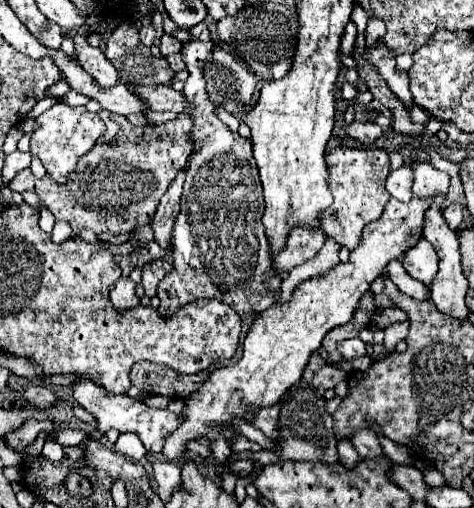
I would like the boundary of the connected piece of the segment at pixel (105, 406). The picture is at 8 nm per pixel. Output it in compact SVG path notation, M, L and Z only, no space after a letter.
M78 380L72 384L72 394L74 400L86 408L88 412L92 412L98 418L98 432L106 432L110 428L116 428L120 432L136 432L140 436L140 440L144 442L148 452L160 452L162 450L162 442L168 434L172 434L178 424L182 422L182 414L176 414L168 408L152 408L148 404L144 404L138 398L130 398L130 396L114 396L106 390L102 390L102 386L94 384L92 380Z

